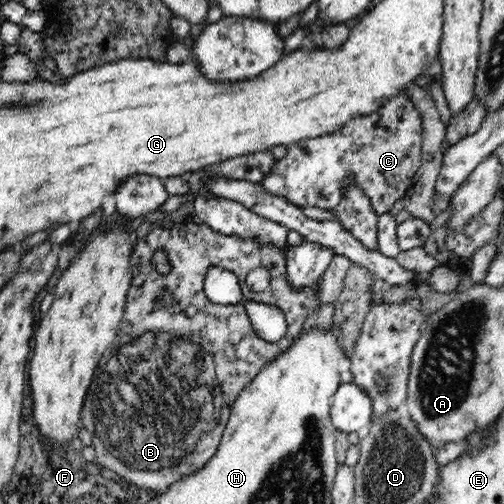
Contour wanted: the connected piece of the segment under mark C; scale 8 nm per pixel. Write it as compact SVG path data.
M403 93L372 115L353 119L346 127L331 136L300 140L288 146L287 156L277 160L274 168L264 176L262 185L266 191L282 196L302 209L312 207L335 211L346 198L349 180L349 184L359 188L369 200L372 213L380 217L387 214L414 186L415 174L420 168L423 156L425 132L422 123L419 109L412 103L411 98Z

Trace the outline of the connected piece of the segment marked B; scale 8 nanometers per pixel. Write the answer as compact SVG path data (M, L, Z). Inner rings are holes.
M194 221L175 224L170 230L163 228L152 229L143 239L136 239L134 252L130 256L130 271L132 284L128 290L125 314L119 324L118 332L96 365L91 385L85 394L82 405L82 420L90 432L91 445L95 448L95 460L108 469L122 475L137 487L164 493L178 480L194 474L204 468L208 460L216 454L230 410L237 396L249 380L276 356L280 356L289 344L301 333L306 320L321 306L320 288L322 276L303 287L294 287L288 279L288 249L286 243L264 243L258 237L242 237L240 235L214 232L208 224L196 224ZM160 247L168 251L172 261L170 274L156 274L150 264L150 257ZM211 266L220 266L233 272L238 279L242 298L254 299L256 302L276 306L282 309L286 319L287 329L284 336L276 342L262 340L251 325L245 311L243 300L234 304L216 304L205 295L203 284L206 271ZM254 268L268 270L269 283L266 290L254 292L246 284L246 278ZM160 290L166 290L172 296L170 314L174 312L174 324L180 336L174 338L168 332L152 332L144 334L144 322L148 314L164 308L164 303L158 302Z

